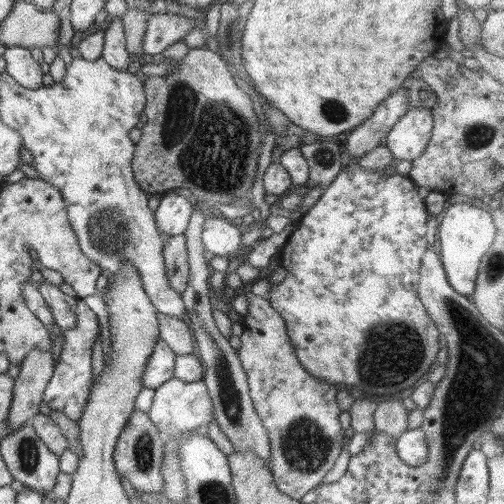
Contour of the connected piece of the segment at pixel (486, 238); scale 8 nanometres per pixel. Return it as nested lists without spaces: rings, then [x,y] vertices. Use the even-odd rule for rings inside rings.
[[[460,202],[446,207],[439,218],[439,224],[437,240],[440,240],[438,243],[442,248],[440,260],[442,260],[442,266],[446,268],[446,278],[458,294],[470,299],[470,294],[474,290],[476,272],[497,234],[494,220],[489,214],[489,208],[482,209],[470,203]]]

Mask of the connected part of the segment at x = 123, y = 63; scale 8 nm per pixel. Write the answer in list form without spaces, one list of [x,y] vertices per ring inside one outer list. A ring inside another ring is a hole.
[[[120,17],[109,20],[109,26],[104,32],[103,52],[101,58],[116,70],[124,71],[130,64],[125,30]]]

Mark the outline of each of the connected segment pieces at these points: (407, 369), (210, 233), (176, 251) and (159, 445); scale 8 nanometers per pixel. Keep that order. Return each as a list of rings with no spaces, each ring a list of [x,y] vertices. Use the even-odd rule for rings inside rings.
[[[347,160],[344,169],[327,185],[326,192],[322,194],[322,197],[296,222],[296,228],[280,252],[280,258],[282,258],[280,262],[288,274],[282,282],[271,284],[268,302],[286,322],[294,354],[296,354],[298,362],[302,364],[302,368],[310,376],[314,376],[314,378],[320,376],[326,382],[348,384],[348,386],[360,388],[362,392],[384,396],[384,394],[394,394],[394,392],[402,392],[402,390],[410,388],[421,376],[427,373],[426,370],[429,370],[432,363],[437,362],[436,356],[440,348],[438,345],[439,332],[434,326],[434,322],[430,320],[430,316],[428,316],[426,308],[422,306],[418,292],[416,292],[416,286],[420,280],[420,264],[422,264],[422,256],[426,252],[426,222],[428,222],[425,199],[419,196],[418,190],[416,184],[406,175],[399,173],[386,175],[382,169],[366,171],[358,165],[358,161]]]
[[[224,216],[206,218],[202,225],[202,244],[212,254],[231,257],[243,246],[243,232],[244,229],[236,227]]]
[[[184,234],[166,236],[163,241],[163,259],[168,283],[182,294],[189,279],[189,262]]]
[[[136,410],[132,413],[125,430],[120,434],[114,448],[114,463],[117,473],[122,475],[139,492],[159,494],[164,490],[164,478],[161,474],[163,466],[165,439],[158,428],[144,412]]]

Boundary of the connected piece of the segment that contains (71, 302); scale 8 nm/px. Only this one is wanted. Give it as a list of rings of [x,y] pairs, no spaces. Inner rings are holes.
[[[46,279],[40,282],[38,290],[52,311],[56,326],[62,331],[74,329],[78,298],[65,294],[60,287],[47,282]]]

